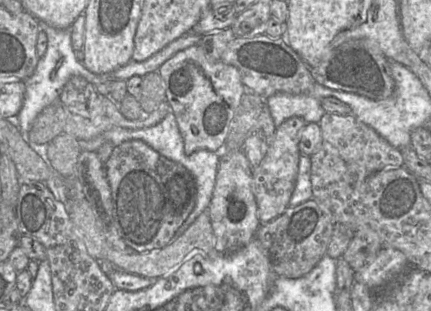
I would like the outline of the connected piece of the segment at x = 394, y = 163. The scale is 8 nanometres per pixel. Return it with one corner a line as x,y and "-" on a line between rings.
325,112
318,125
323,141
336,148
349,172
357,180
365,180
371,174
386,168
403,166
401,151
352,114
338,115

